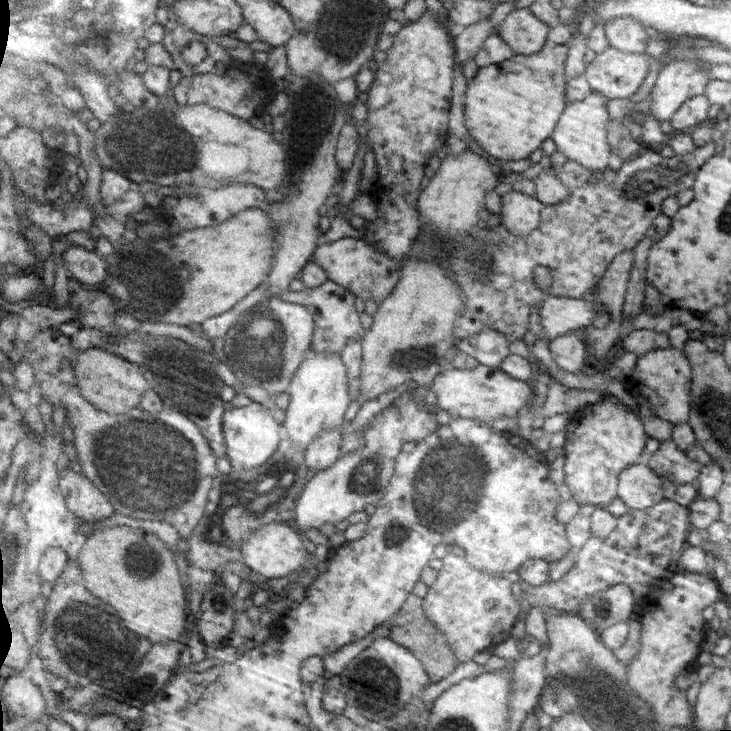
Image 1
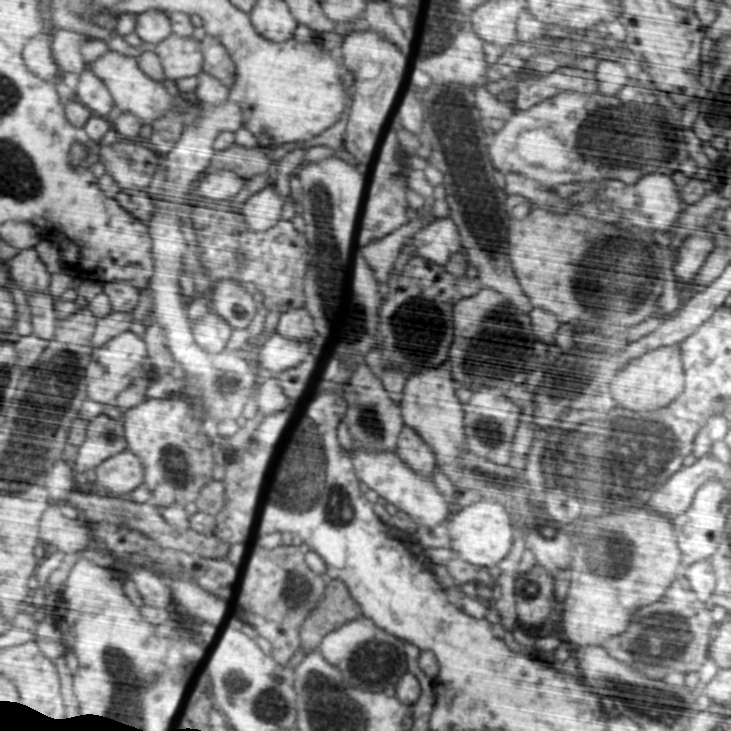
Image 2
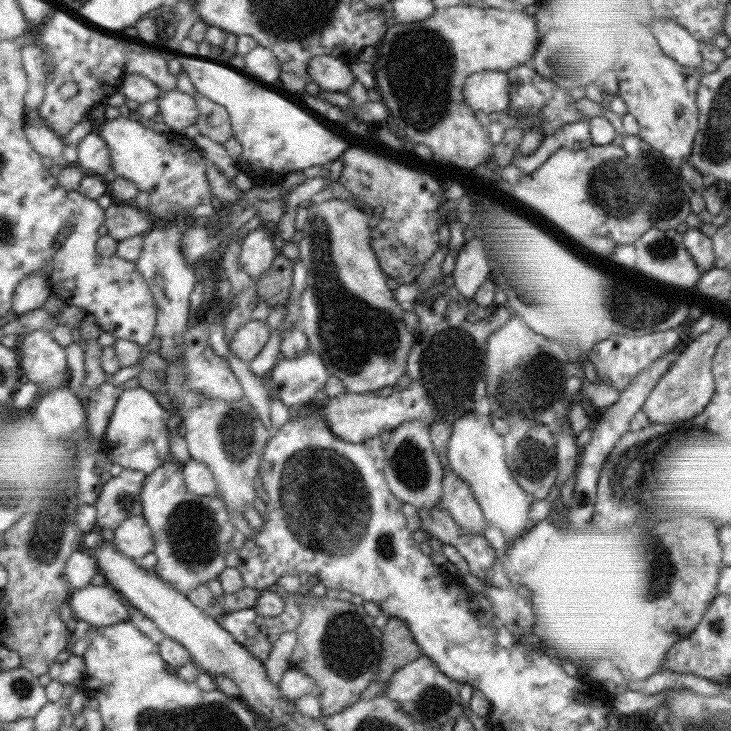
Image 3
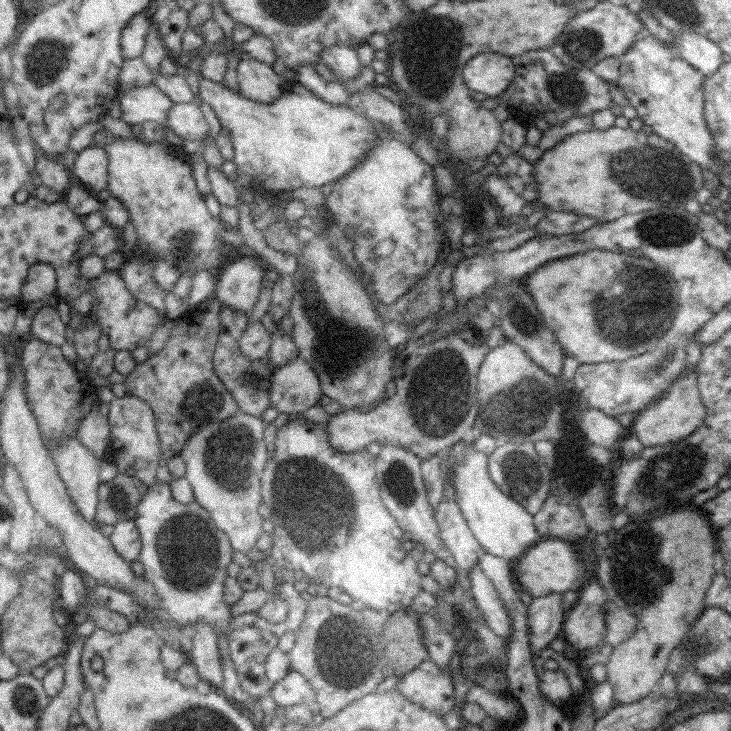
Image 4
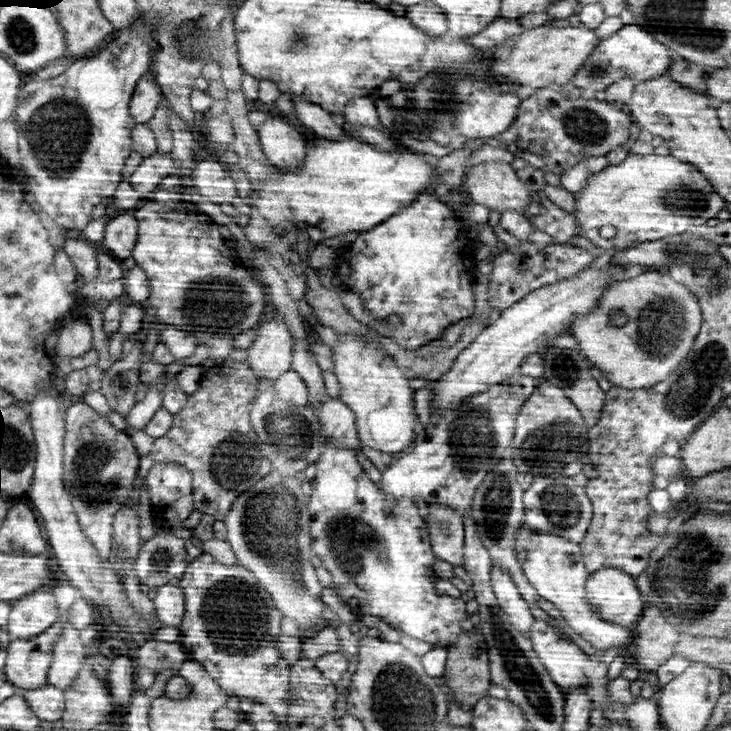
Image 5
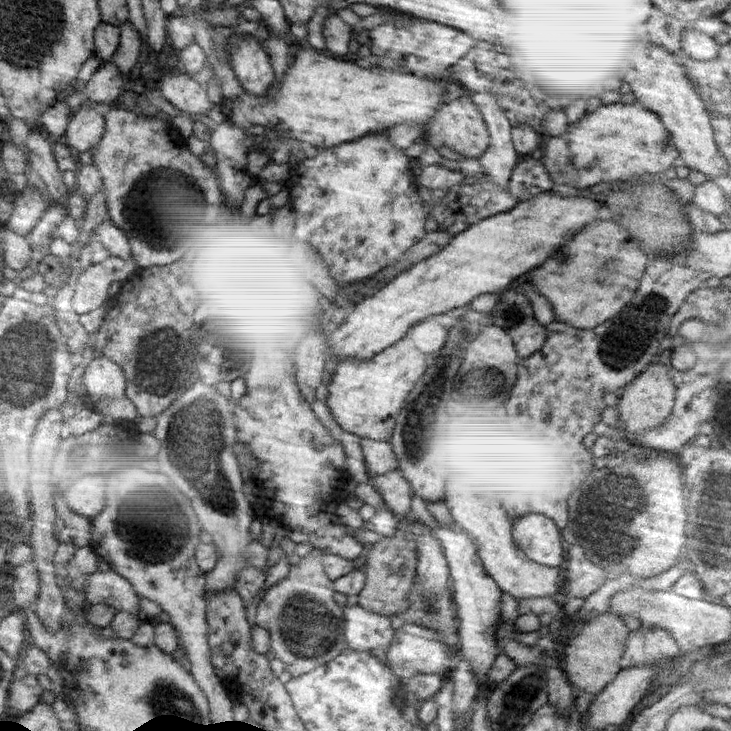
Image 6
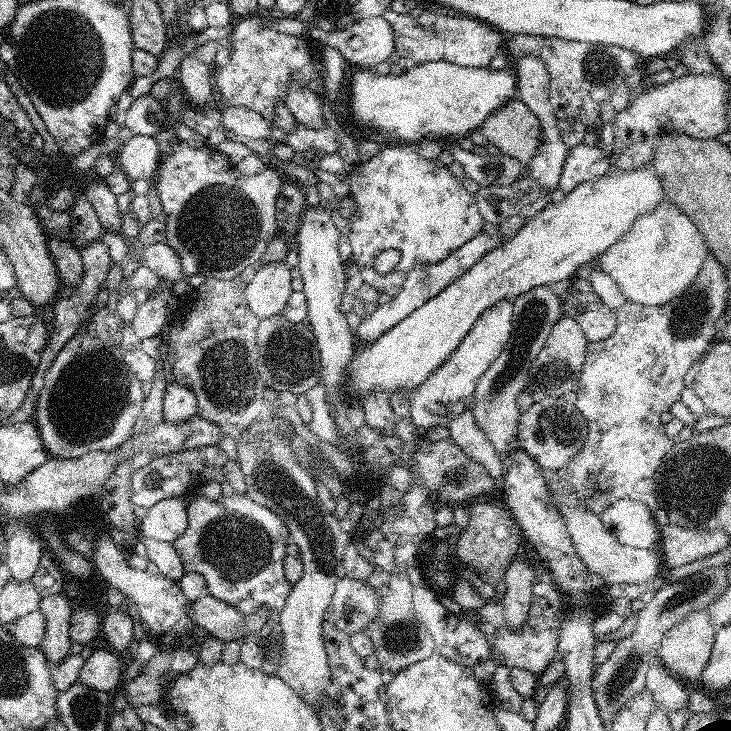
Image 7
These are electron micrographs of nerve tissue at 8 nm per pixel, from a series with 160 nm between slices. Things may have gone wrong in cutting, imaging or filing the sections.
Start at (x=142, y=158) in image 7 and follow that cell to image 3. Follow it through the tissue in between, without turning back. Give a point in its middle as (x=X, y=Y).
(x=93, y=152)

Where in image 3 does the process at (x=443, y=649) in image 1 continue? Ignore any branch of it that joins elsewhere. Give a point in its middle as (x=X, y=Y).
(x=400, y=649)

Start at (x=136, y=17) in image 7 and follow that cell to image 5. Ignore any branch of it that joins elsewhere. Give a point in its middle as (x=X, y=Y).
(x=147, y=98)

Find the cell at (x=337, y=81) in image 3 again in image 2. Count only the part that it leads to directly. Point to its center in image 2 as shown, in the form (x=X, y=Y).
(x=340, y=5)

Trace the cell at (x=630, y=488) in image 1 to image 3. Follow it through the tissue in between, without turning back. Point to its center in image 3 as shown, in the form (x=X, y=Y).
(x=133, y=538)

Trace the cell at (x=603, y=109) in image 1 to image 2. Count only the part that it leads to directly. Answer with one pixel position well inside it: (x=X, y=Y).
(x=227, y=378)

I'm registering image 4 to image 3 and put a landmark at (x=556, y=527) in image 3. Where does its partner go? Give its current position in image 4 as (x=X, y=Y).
(x=551, y=539)

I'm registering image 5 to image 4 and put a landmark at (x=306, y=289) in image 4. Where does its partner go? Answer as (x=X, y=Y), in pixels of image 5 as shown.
(x=337, y=338)

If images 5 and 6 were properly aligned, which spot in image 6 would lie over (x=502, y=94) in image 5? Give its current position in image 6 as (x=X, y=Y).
(x=472, y=25)

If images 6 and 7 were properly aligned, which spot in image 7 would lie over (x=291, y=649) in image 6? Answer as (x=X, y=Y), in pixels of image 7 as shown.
(x=387, y=653)

